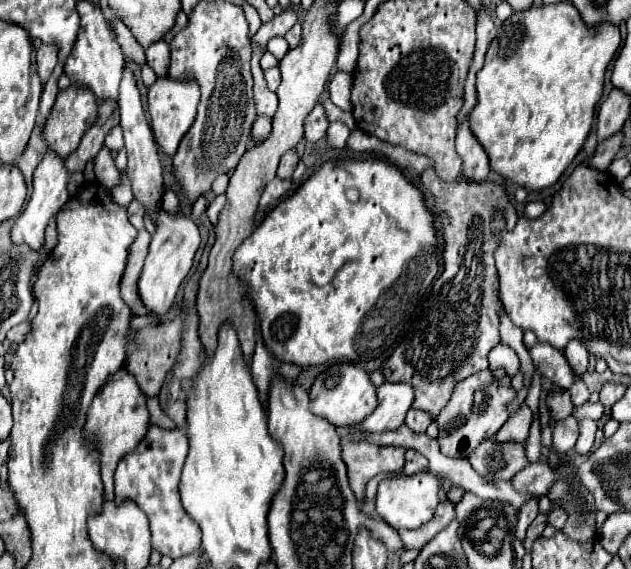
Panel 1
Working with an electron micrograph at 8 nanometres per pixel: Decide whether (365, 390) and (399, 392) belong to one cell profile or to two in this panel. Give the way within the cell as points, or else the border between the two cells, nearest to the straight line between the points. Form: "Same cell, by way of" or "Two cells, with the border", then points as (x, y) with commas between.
Two cells, with the border (360, 427), (361, 423), (377, 408), (376, 388)

